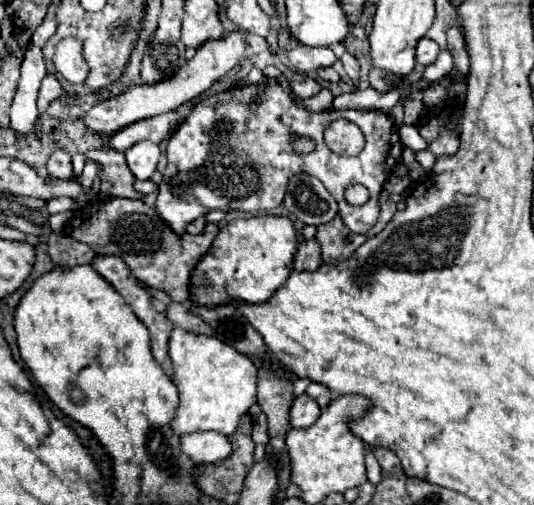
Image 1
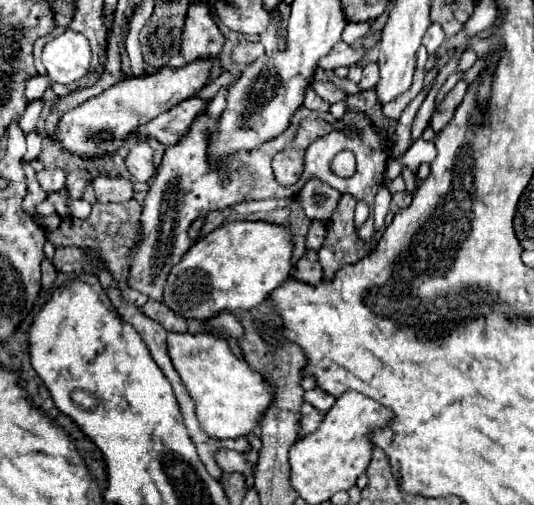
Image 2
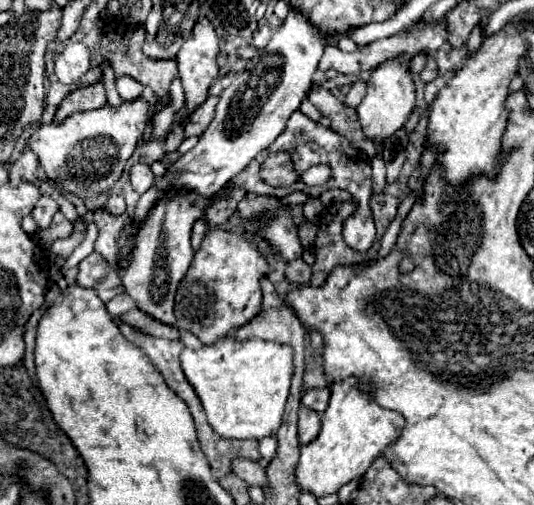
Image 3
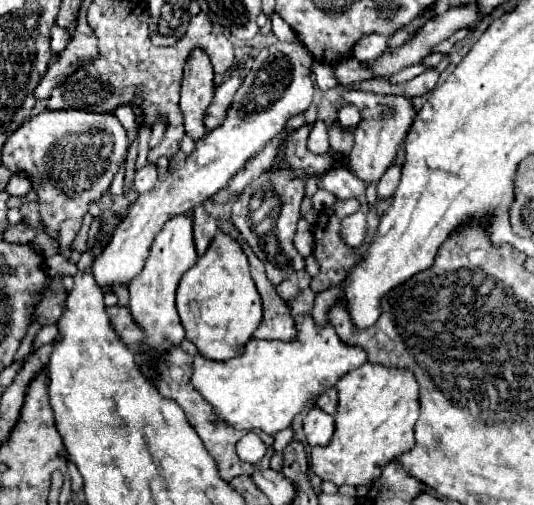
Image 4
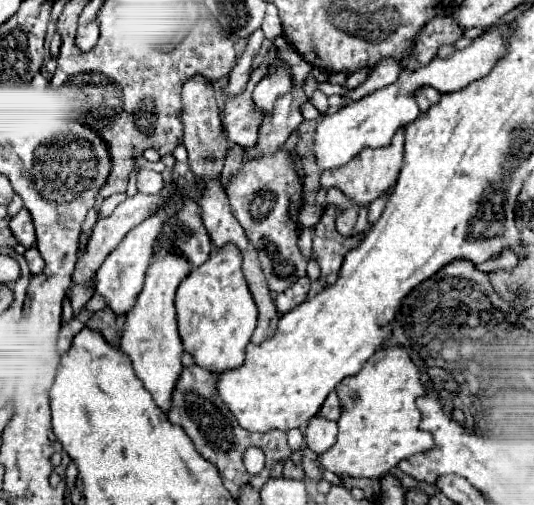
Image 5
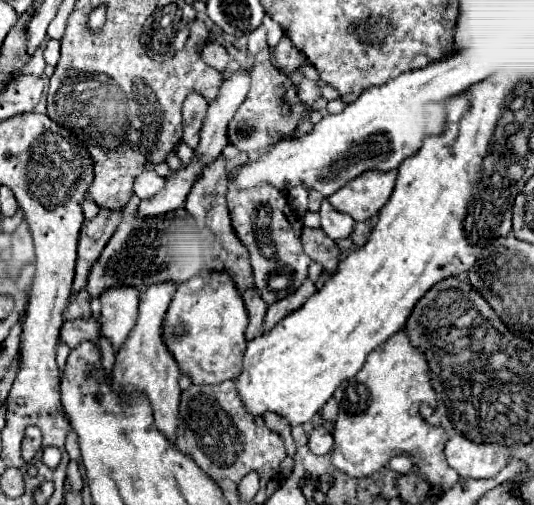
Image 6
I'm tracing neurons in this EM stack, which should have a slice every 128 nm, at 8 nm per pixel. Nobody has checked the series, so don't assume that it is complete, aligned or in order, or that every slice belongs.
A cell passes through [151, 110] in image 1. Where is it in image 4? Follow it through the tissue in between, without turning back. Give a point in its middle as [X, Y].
[72, 156]

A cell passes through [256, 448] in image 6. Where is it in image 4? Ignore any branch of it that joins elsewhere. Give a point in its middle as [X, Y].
[171, 371]

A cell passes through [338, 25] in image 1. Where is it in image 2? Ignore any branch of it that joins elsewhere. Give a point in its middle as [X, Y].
[270, 90]

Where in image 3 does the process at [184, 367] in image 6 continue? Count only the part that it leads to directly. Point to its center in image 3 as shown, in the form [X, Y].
[221, 291]

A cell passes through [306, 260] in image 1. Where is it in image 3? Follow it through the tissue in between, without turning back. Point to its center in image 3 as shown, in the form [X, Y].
[298, 272]

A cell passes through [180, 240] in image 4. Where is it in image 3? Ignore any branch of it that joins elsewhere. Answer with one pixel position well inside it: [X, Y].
[162, 252]

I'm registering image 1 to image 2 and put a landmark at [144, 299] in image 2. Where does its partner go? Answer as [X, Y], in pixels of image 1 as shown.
[154, 298]

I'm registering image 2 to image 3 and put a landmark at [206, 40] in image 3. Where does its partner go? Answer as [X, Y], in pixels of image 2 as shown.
[204, 36]

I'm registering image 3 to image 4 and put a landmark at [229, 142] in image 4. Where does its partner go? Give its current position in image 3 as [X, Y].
[227, 146]

